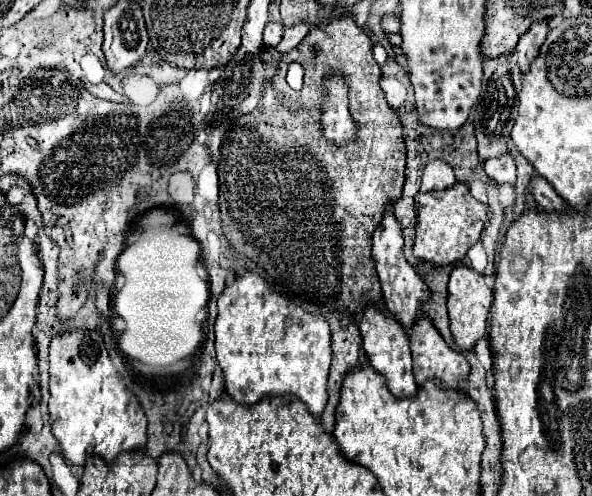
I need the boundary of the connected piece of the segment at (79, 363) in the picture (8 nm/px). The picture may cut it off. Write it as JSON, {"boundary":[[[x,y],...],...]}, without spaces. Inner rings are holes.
{"boundary":[[[71,329],[53,337],[49,345],[49,391],[51,433],[71,465],[85,467],[89,455],[113,463],[121,453],[147,445],[147,417],[137,397],[121,383],[99,331]]]}

